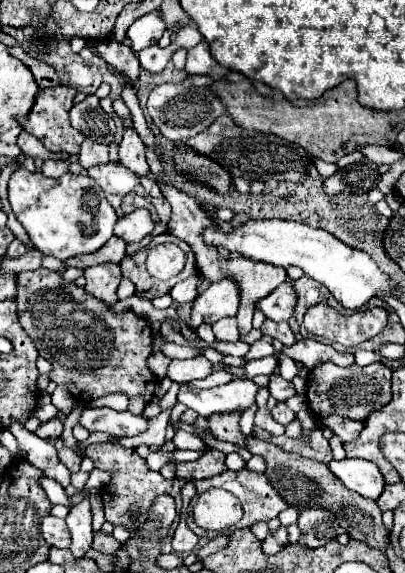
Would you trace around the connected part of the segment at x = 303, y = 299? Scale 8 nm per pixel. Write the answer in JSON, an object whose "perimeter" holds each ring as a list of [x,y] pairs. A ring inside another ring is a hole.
{"perimeter":[[[301,276],[299,280],[295,280],[293,282],[293,288],[295,288],[295,292],[297,292],[297,304],[295,304],[295,318],[297,318],[297,322],[299,322],[299,327],[301,330],[300,334],[303,338],[311,338],[316,340],[321,340],[319,336],[315,336],[305,330],[303,326],[303,314],[305,314],[305,310],[309,308],[309,306],[315,306],[315,304],[319,304],[319,302],[331,302],[331,294],[329,294],[329,290],[325,290],[325,286],[321,286],[319,282],[315,282],[315,280],[311,280],[311,278],[307,278],[307,276]]]}

